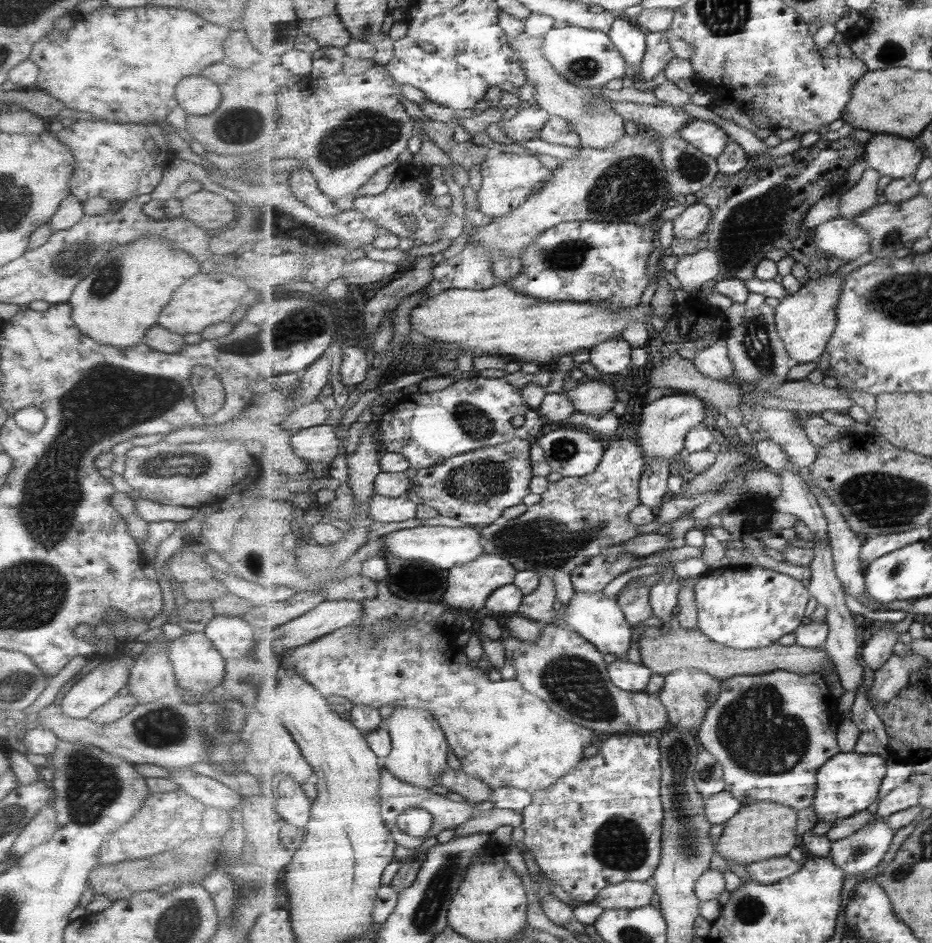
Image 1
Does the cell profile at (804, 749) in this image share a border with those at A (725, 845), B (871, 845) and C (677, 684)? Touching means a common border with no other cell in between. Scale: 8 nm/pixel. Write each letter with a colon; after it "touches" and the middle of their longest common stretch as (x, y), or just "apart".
A: touches (772, 802)
B: apart
C: touches (713, 704)

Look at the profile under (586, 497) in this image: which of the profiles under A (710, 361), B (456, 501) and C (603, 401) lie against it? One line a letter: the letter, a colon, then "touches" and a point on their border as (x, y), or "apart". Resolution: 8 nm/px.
A: apart
B: touches (491, 523)
C: apart

